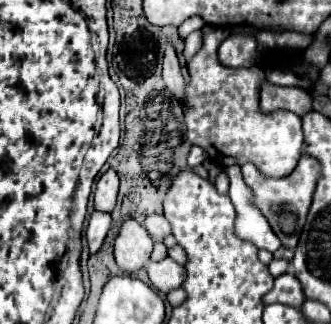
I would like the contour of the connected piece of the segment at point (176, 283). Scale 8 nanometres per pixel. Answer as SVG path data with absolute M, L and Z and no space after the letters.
M165 257L159 263L151 263L147 271L149 271L149 279L153 287L163 293L181 287L185 281L185 267L175 263L171 257Z

